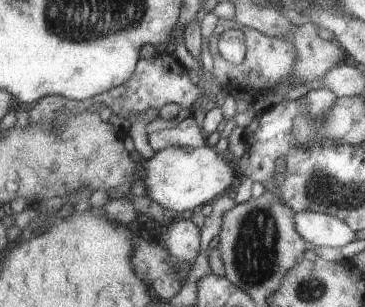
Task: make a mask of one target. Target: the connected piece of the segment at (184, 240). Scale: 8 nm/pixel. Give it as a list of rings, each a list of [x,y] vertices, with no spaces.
[[[187,216],[184,220],[172,222],[163,236],[163,244],[180,263],[191,265],[199,254],[200,228]]]

